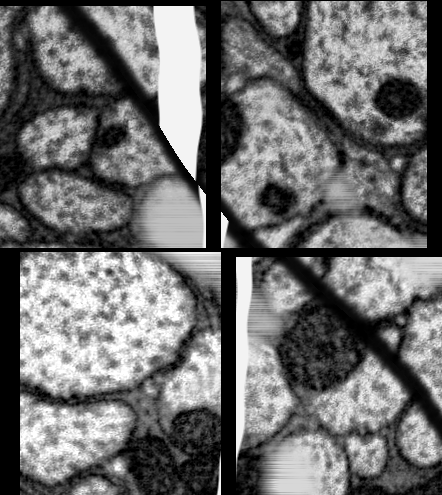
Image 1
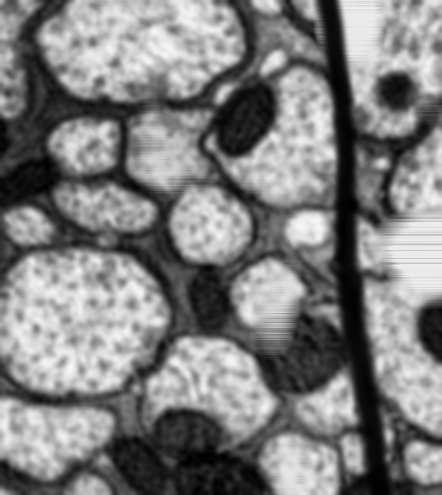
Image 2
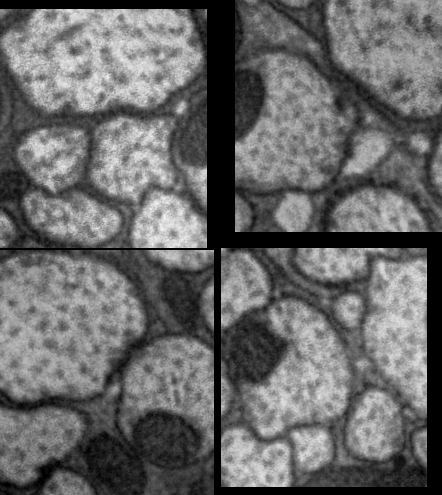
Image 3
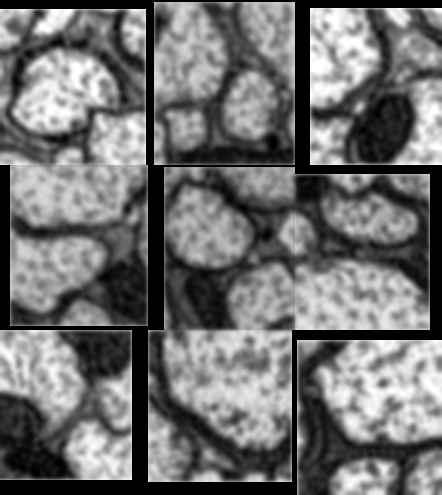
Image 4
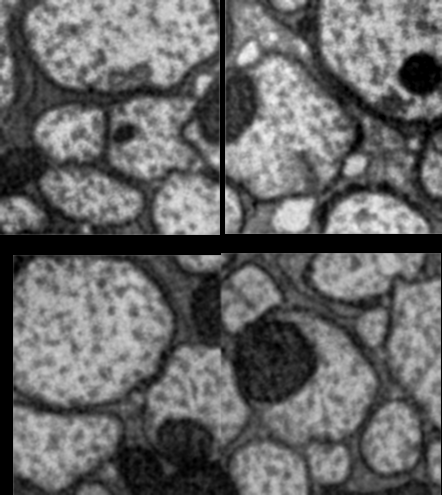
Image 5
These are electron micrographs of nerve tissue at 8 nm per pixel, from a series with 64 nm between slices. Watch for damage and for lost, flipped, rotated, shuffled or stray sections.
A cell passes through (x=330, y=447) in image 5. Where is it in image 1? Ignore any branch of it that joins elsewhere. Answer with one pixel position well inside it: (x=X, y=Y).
(x=367, y=456)

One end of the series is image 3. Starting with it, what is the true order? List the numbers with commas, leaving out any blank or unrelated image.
3, 4, 2, 5, 1

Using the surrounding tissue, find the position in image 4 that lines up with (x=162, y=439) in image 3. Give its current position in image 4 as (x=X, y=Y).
(x=7, y=421)

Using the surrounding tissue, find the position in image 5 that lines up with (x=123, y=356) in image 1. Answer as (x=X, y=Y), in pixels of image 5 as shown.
(x=112, y=368)

